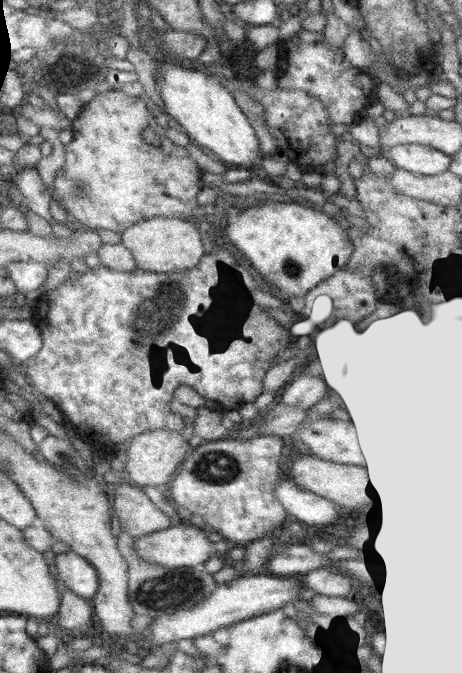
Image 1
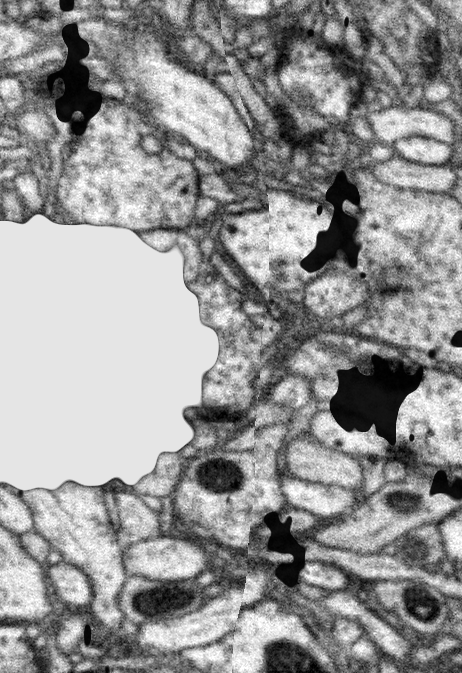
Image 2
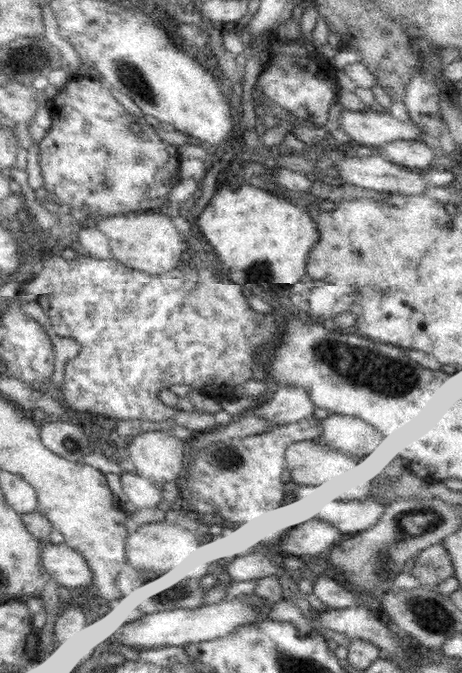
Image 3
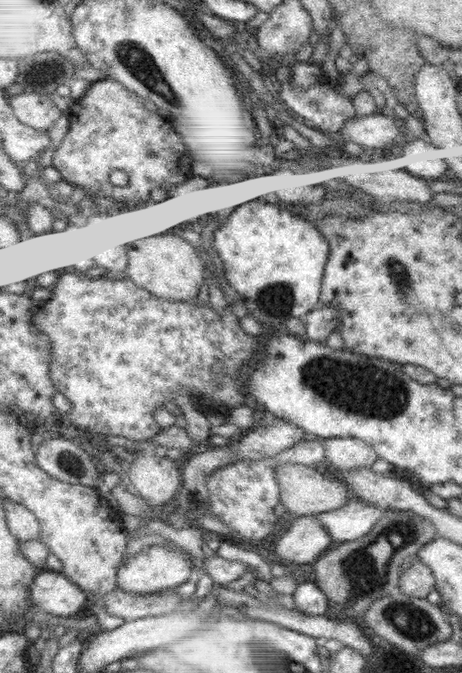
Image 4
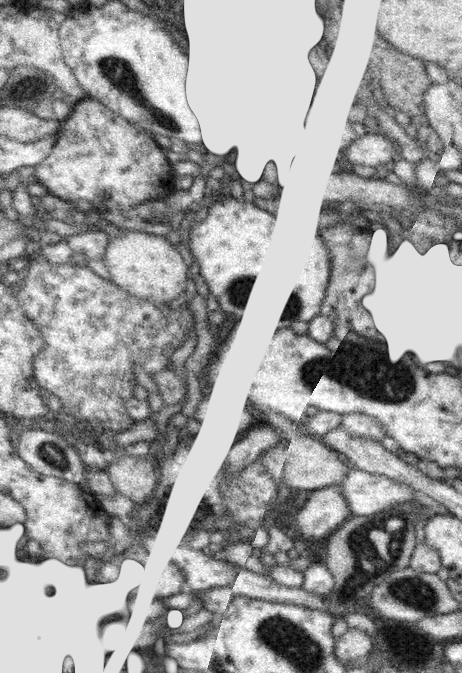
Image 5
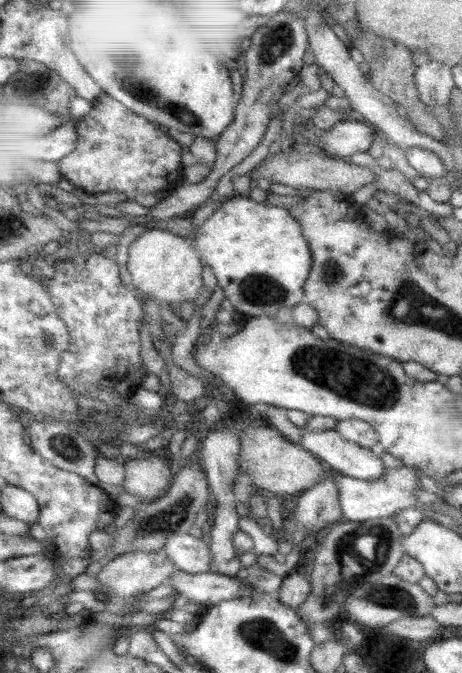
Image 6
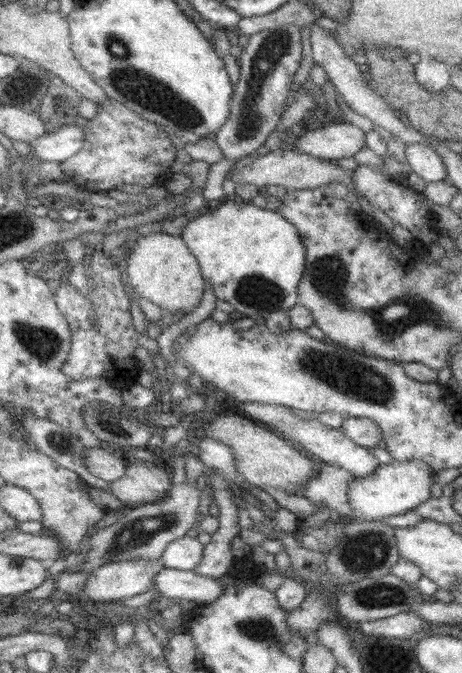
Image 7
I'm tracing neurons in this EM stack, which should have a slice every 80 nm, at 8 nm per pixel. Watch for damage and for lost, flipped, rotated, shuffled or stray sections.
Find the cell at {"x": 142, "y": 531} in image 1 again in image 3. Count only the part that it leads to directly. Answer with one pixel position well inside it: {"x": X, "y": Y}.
{"x": 140, "y": 491}

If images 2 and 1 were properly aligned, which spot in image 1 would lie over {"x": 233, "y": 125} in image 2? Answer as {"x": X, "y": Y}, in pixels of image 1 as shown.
{"x": 233, "y": 115}

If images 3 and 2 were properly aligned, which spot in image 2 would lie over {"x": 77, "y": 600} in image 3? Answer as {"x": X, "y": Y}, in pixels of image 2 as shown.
{"x": 73, "y": 619}

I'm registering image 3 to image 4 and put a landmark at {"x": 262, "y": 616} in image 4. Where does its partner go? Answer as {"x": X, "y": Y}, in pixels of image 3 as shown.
{"x": 279, "y": 614}

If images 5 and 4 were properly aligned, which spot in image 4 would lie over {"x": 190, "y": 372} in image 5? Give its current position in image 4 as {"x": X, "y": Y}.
{"x": 214, "y": 382}

